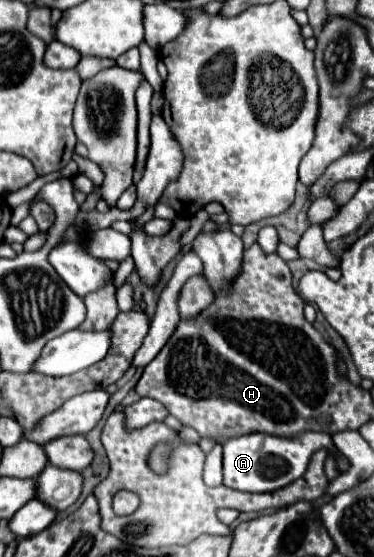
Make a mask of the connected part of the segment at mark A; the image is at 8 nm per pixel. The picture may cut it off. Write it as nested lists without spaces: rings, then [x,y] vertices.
[[[309,431],[309,433],[297,435],[295,439],[283,439],[283,437],[273,437],[265,433],[251,433],[251,435],[229,439],[229,443],[223,445],[223,485],[237,491],[249,491],[249,493],[275,491],[299,479],[305,473],[307,463],[317,449],[327,449],[329,453],[337,453],[337,465],[341,471],[349,467],[347,459],[333,447],[331,437],[323,433]]]

